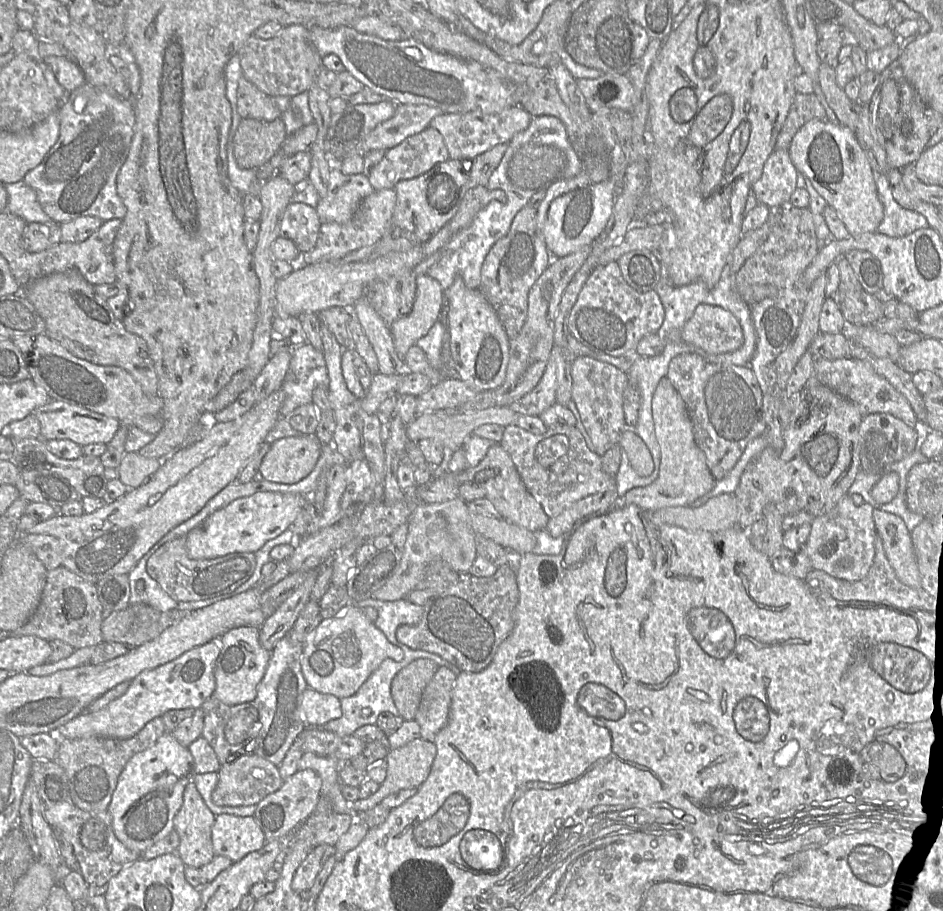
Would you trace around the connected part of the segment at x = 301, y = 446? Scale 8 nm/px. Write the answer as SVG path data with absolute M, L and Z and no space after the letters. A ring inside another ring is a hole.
M316 434L281 438L271 444L259 472L270 482L296 483L313 471L321 451Z

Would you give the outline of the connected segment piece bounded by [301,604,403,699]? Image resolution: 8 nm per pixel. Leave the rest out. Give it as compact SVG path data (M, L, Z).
M351 604L341 614L323 619L307 637L301 655L301 669L309 688L342 699L354 695L386 658L401 661L403 651L388 641L385 634L366 617L361 607Z

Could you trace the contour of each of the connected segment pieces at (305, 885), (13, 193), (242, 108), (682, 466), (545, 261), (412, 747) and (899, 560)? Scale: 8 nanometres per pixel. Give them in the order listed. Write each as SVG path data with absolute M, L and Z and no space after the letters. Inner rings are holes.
M322 844L313 848L295 872L292 880L293 890L305 895L314 884L314 880L326 860L335 853L336 848L334 845Z
M23 180L4 185L8 201L6 210L28 223L52 221L42 209L35 191Z
M242 76L237 88L237 111L244 118L264 121L274 121L281 117L282 112L272 101L272 97L265 94Z
M666 377L659 381L653 394L652 415L660 447L659 475L650 485L629 490L620 499L620 504L635 504L652 512L666 507L690 506L713 489L716 479L707 466L705 453L695 443L686 404Z
M524 206L515 215L508 233L487 254L478 288L496 311L509 340L520 332L527 316L529 291L552 259L537 225L537 209Z
M422 738L392 749L385 759L388 764L385 780L374 794L351 803L354 815L373 808L390 794L407 788L419 788L427 779L436 754L434 742Z
M880 506L873 509L873 520L876 534L882 539L886 557L894 570L897 579L911 588L922 588L911 534L902 518L888 511L882 510Z

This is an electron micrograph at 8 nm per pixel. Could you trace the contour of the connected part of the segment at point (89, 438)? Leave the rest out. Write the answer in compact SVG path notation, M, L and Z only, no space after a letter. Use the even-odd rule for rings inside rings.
M51 400L49 403L36 407L32 412L40 423L40 438L44 441L67 439L84 447L88 444L107 444L114 437L121 423L111 417L88 409L70 405L66 402Z

